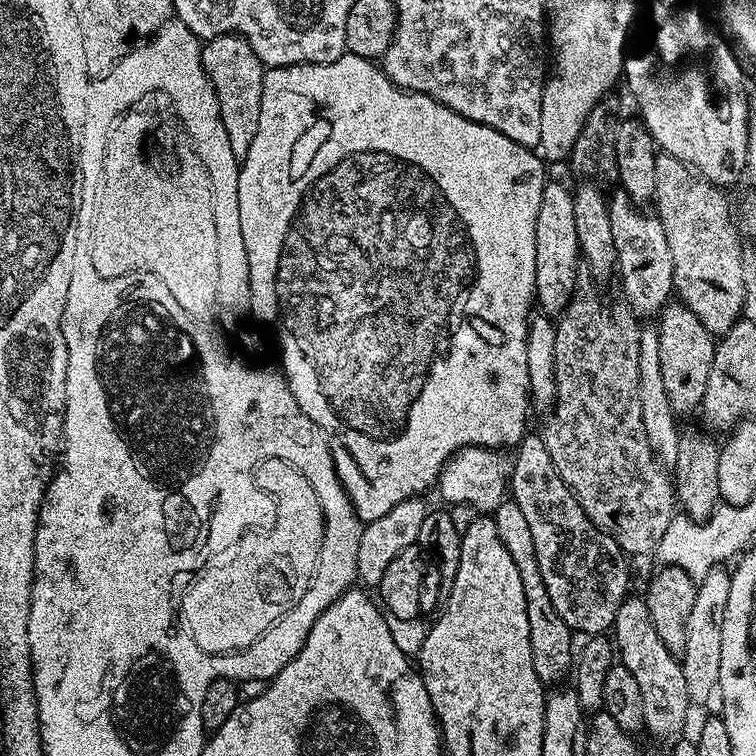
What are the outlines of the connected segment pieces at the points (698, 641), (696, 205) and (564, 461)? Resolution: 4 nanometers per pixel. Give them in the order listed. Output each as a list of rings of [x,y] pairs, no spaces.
[[[721,566],[710,570],[706,578],[696,585],[694,606],[686,622],[686,650],[680,660],[682,674],[686,674],[686,694],[693,705],[713,699],[720,682],[722,666],[722,622],[726,618],[726,602],[730,598],[731,571]]]
[[[657,155],[654,167],[654,194],[656,195],[654,212],[662,222],[662,230],[666,230],[666,243],[670,245],[670,258],[674,258],[672,286],[675,295],[697,316],[714,337],[725,336],[736,321],[741,319],[744,306],[742,280],[744,253],[742,245],[740,246],[742,236],[734,223],[733,213],[728,213],[728,200],[724,197],[725,189],[704,179],[689,164],[684,164],[673,156]]]
[[[594,293],[573,296],[555,321],[557,338],[554,347],[556,363],[556,401],[550,409],[552,417],[542,429],[546,450],[554,458],[554,466],[566,482],[566,486],[576,495],[584,513],[629,557],[655,553],[666,526],[677,515],[678,501],[671,475],[668,476],[656,453],[650,446],[646,426],[642,420],[642,402],[638,384],[638,352],[640,337],[637,329],[628,328],[624,320],[619,320]]]

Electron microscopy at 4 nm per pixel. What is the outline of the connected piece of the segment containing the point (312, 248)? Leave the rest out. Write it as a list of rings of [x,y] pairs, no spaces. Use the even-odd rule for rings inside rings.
[[[345,54],[329,64],[291,64],[281,68],[268,68],[262,78],[262,102],[258,114],[258,134],[254,142],[250,142],[250,150],[242,162],[238,178],[238,218],[242,226],[242,242],[246,242],[246,258],[250,266],[250,298],[252,299],[251,315],[257,316],[264,324],[272,327],[276,335],[276,344],[280,347],[279,367],[284,379],[290,386],[290,394],[294,394],[294,402],[328,435],[328,445],[332,448],[332,457],[338,478],[350,498],[353,510],[361,521],[367,522],[374,518],[382,518],[398,502],[406,502],[415,496],[423,497],[424,491],[437,483],[444,464],[457,451],[466,447],[484,447],[497,450],[507,449],[510,445],[519,445],[526,435],[524,427],[528,424],[530,397],[528,389],[526,344],[530,317],[534,312],[536,295],[536,255],[534,254],[534,226],[538,222],[538,206],[542,202],[542,190],[546,183],[546,164],[533,149],[523,148],[518,142],[506,138],[506,134],[498,134],[490,126],[482,126],[478,122],[470,122],[462,118],[454,110],[442,106],[434,98],[421,92],[405,92],[390,82],[390,78],[373,61],[363,60],[360,56]]]

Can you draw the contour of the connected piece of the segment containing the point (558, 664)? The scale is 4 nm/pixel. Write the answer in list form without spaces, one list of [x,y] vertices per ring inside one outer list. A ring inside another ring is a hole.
[[[505,498],[495,510],[494,519],[498,526],[498,538],[502,538],[502,546],[506,546],[510,558],[514,558],[514,566],[518,566],[518,574],[522,574],[522,594],[526,594],[526,622],[530,622],[530,650],[534,658],[534,670],[546,686],[556,686],[552,684],[558,683],[567,672],[569,675],[573,671],[574,633],[566,626],[566,622],[562,622],[558,610],[554,610],[554,602],[550,602],[550,594],[546,594],[542,570],[538,570],[534,538],[522,514],[522,506],[518,506],[511,498]]]

